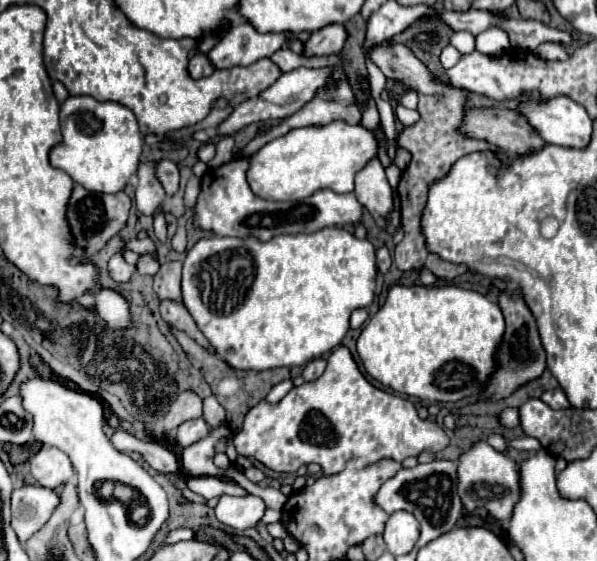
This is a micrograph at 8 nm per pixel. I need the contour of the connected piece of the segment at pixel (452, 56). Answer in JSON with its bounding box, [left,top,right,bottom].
[441,46,462,68]

